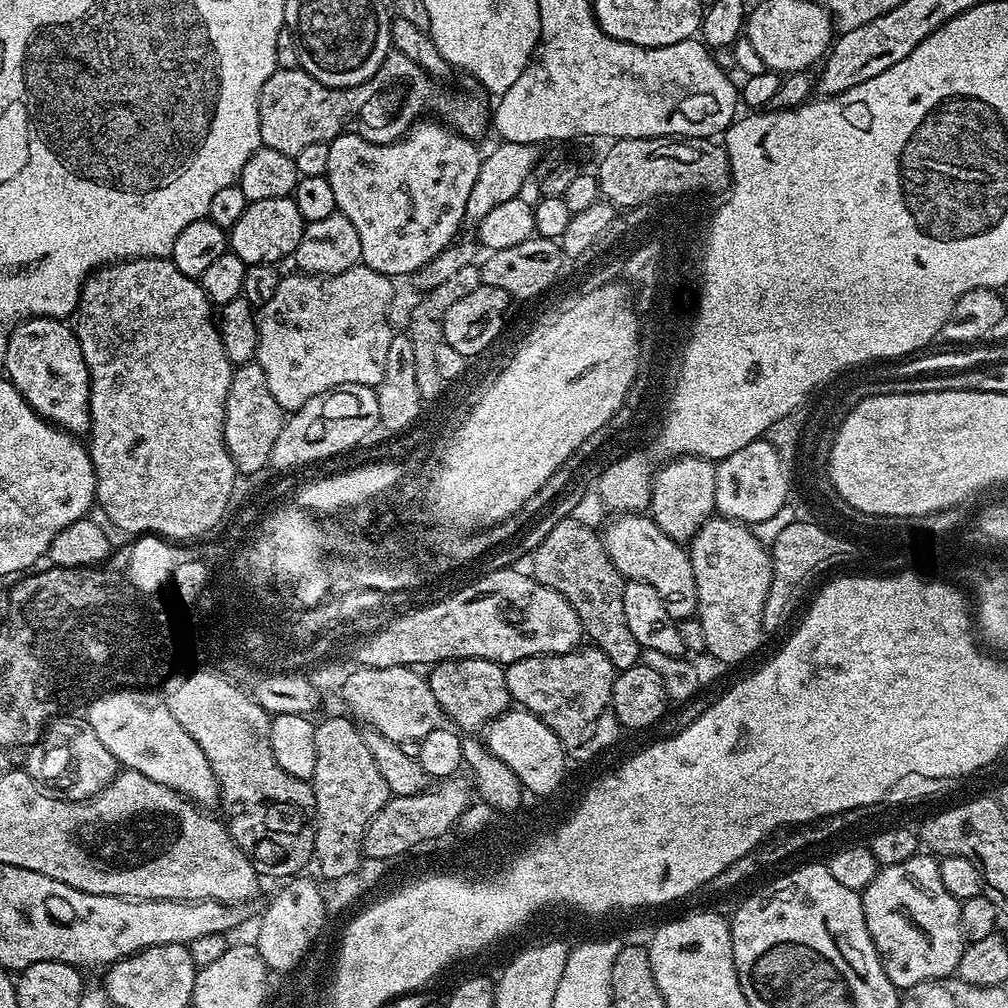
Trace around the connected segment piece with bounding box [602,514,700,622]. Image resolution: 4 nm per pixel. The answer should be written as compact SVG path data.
M620 514L608 529L603 529L604 549L610 554L614 566L620 571L625 581L642 579L658 590L658 598L662 598L662 606L666 606L666 614L676 621L690 620L697 615L698 586L694 582L694 566L691 555L685 545L677 544L668 536L653 534L644 540L644 532L657 531L656 524L648 514Z

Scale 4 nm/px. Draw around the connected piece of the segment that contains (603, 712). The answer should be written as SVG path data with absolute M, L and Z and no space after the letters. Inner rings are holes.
M579 646L568 653L532 656L507 665L504 677L508 695L521 709L532 712L558 738L565 753L576 760L592 760L622 732L612 705L617 668L595 646Z

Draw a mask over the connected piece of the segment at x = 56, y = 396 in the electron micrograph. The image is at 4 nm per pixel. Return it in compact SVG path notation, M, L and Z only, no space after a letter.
M33 316L12 329L8 334L6 354L2 364L6 371L6 379L13 384L26 398L26 402L45 420L61 427L73 434L87 433L92 419L90 418L90 382L88 381L88 367L86 358L82 358L82 346L78 342L75 331L68 328L63 319L51 316Z

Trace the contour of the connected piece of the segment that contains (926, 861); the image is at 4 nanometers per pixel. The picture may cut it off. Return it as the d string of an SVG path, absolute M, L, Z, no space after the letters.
M917 854L901 864L881 867L874 882L864 888L862 899L868 933L878 950L886 978L890 978L896 989L903 990L927 980L942 980L959 969L960 955L966 947L964 932L960 929L961 901L946 890L940 873L940 860L935 855Z

